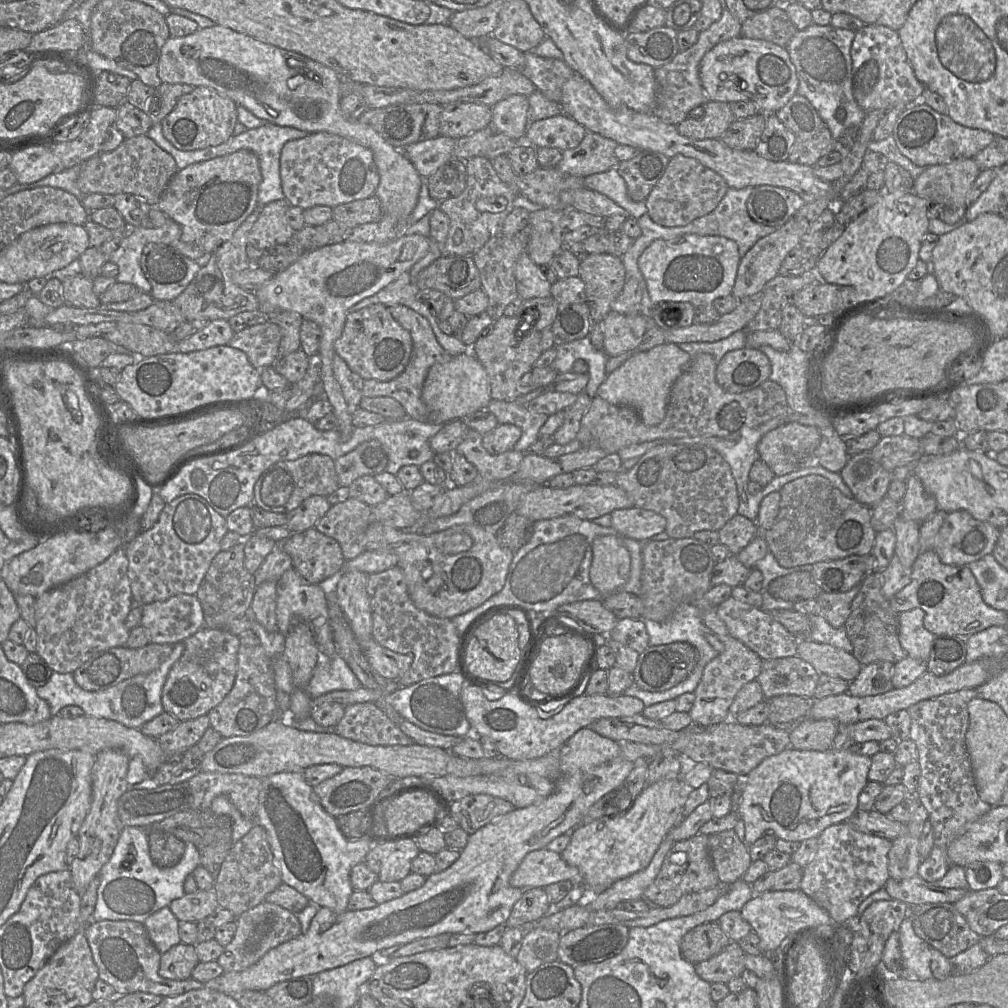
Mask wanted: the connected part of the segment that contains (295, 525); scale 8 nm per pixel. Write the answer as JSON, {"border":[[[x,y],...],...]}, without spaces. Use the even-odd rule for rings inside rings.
{"border":[[[310,496],[296,509],[286,513],[286,528],[291,533],[300,533],[313,528],[331,507],[327,497]]]}

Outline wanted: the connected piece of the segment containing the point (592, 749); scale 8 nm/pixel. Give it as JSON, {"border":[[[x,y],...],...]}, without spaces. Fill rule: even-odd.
{"border":[[[589,727],[577,731],[558,750],[558,755],[561,777],[555,782],[552,794],[536,804],[516,808],[469,835],[467,845],[460,851],[460,857],[446,870],[427,877],[421,888],[378,904],[371,909],[337,913],[329,908],[321,907],[312,918],[306,932],[270,949],[247,969],[240,972],[223,972],[222,975],[203,984],[203,987],[225,994],[234,994],[242,990],[266,990],[277,983],[298,977],[312,977],[355,960],[378,955],[382,951],[395,951],[421,938],[440,934],[477,934],[505,924],[514,904],[521,898],[524,891],[512,887],[510,878],[525,856],[532,851],[546,848],[556,837],[569,834],[580,825],[584,816],[596,802],[624,783],[634,768],[634,764],[622,756],[619,742],[603,737]]]}

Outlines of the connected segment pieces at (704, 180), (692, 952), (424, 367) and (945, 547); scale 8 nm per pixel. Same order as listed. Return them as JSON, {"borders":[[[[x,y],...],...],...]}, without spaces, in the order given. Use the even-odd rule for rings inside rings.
{"borders":[[[[683,155],[670,158],[665,173],[645,200],[650,218],[663,227],[679,227],[711,213],[728,190],[726,181],[699,161]]],[[[718,922],[698,925],[688,931],[680,941],[680,953],[696,965],[720,953],[731,943]]],[[[402,304],[390,307],[390,312],[393,318],[411,335],[412,352],[410,359],[405,369],[390,381],[364,380],[363,396],[393,398],[404,407],[408,418],[422,423],[429,423],[430,411],[421,397],[425,378],[431,366],[436,363],[447,362],[452,356],[440,346],[428,320],[424,316]]],[[[956,510],[945,515],[937,534],[934,552],[943,564],[950,566],[967,566],[987,554],[991,554],[999,536],[999,528],[975,519],[965,510]]]]}

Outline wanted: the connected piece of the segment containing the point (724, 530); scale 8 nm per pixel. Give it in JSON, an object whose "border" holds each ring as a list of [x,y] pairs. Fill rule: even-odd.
{"border":[[[738,513],[728,520],[718,533],[720,543],[733,555],[737,555],[753,538],[760,535],[758,526]]]}

